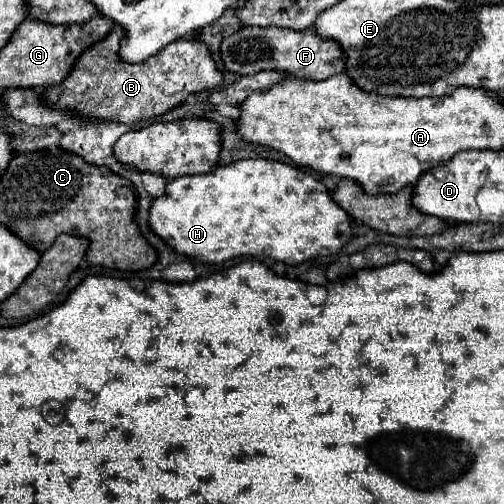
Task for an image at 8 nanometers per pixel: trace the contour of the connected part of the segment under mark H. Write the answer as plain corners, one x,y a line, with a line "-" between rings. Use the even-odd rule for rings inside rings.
239,160
239,162
227,164
227,166
215,166
209,174
179,176
179,178
169,180
167,186
165,186
165,194
155,198
151,208
149,208
149,228
151,228
153,234
163,238
165,244
171,246
177,254
185,254
189,258
195,258
199,262
209,262
209,264
217,264
217,262
225,262
225,260
241,258
241,256
245,256
245,258
267,256
267,258
275,258
275,260
281,260
281,262
293,266
293,264
301,264
301,262
305,262
309,258
335,254
353,238
353,220
349,218
349,214
345,214
345,210
335,206
335,202
331,198
331,192
323,186
321,180
313,178
311,174
307,174
307,172
295,168
295,166
289,166
289,164
283,164
283,162
275,162
275,160

